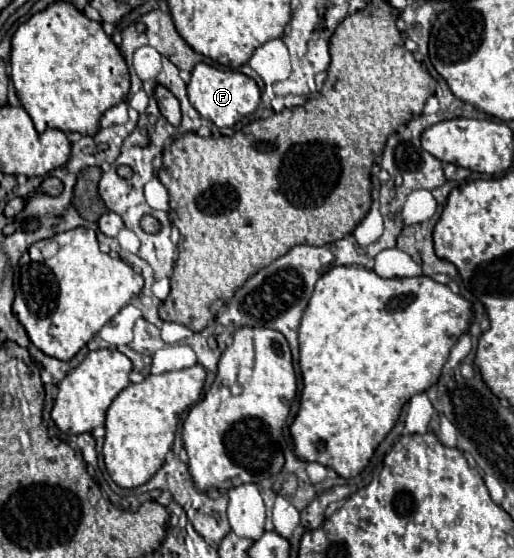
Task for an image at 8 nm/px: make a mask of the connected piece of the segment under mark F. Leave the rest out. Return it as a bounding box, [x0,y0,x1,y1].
[187,63,261,127]

